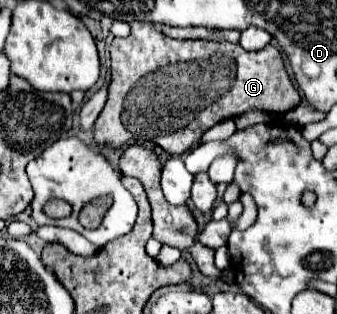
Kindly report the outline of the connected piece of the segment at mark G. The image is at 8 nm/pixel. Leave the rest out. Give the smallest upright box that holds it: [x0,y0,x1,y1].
[94,22,300,156]

